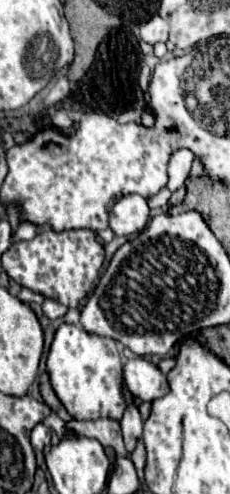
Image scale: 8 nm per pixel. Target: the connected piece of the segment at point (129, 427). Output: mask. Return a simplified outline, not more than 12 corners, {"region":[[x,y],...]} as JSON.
{"region":[[122,383],[126,411],[120,421],[126,451],[142,437],[142,417],[134,395]]}

